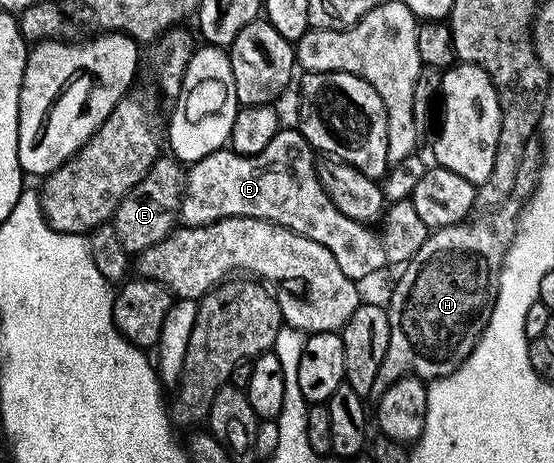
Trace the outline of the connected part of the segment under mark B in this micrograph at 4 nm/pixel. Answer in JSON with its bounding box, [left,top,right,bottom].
[178,127,429,282]

